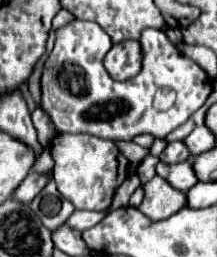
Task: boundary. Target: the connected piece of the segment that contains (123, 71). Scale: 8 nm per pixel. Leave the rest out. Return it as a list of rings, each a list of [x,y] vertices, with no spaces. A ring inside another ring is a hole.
[[[124,40],[108,50],[104,58],[104,66],[112,76],[112,80],[122,82],[134,78],[140,72],[142,60],[144,60],[144,52],[140,48],[140,40]]]

